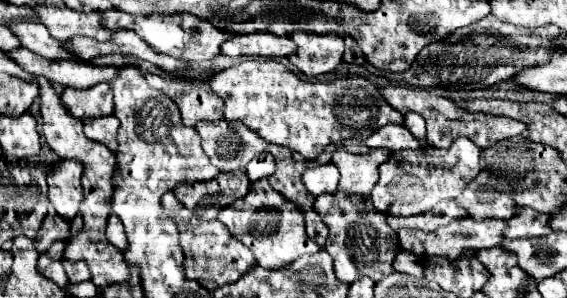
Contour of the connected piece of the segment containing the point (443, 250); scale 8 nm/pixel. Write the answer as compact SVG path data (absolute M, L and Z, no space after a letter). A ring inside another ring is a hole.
M459 219L459 221L451 221L447 227L441 227L437 233L421 233L421 231L401 231L399 233L399 245L405 251L411 251L413 255L421 257L421 255L439 255L439 257L451 257L457 259L461 249L465 247L473 247L473 249L491 249L495 245L503 245L503 221L499 219L485 219L485 221L473 221L473 219Z

